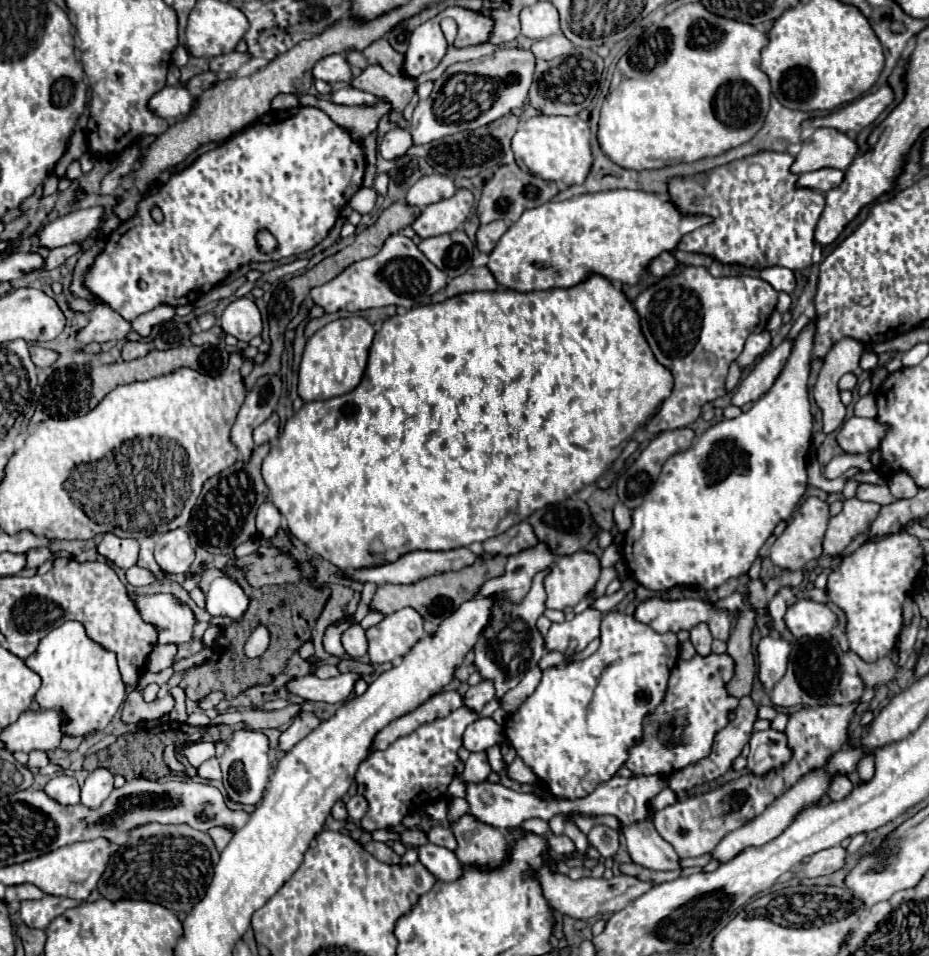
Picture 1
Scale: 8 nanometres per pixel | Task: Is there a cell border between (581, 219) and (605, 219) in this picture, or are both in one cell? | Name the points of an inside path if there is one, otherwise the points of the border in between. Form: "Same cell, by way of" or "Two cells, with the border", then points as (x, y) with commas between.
Same cell, by way of (594, 220)

